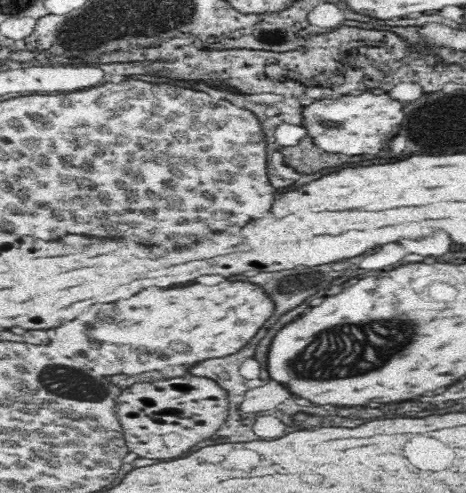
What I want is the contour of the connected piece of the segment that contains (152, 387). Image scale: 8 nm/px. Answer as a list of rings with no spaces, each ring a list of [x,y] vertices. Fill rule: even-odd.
[[[172,378],[156,384],[132,384],[116,400],[128,450],[140,458],[178,458],[225,424],[229,412],[226,389],[209,378]]]

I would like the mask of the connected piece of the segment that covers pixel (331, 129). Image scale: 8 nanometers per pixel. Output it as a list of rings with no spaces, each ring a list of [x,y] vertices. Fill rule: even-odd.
[[[364,92],[360,95],[330,95],[332,100],[316,100],[303,108],[302,120],[306,127],[307,134],[310,135],[314,145],[320,146],[326,152],[344,152],[348,156],[358,156],[358,154],[378,154],[382,148],[388,146],[388,142],[400,132],[400,124],[404,122],[404,103],[392,100],[388,94],[372,94]]]

